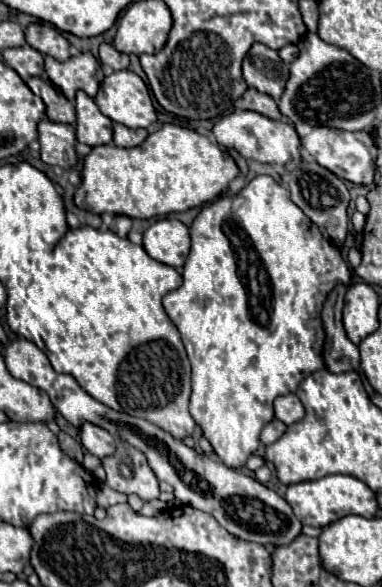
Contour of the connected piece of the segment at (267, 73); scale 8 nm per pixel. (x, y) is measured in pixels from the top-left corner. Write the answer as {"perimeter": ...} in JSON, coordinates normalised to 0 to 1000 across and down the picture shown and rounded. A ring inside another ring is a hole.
{"perimeter":[[[662,73],[636,104],[636,131],[652,148],[668,148],[678,158],[709,162],[725,172],[757,135],[757,111],[720,83],[704,83],[688,73]]]}

